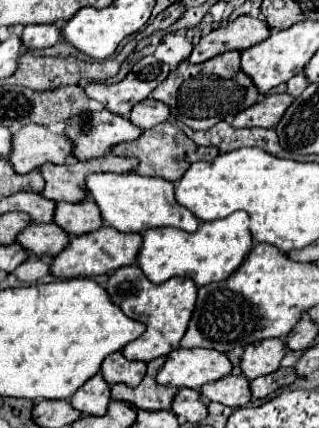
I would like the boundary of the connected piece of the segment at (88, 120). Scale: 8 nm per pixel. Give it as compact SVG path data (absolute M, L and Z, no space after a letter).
M109 111L81 113L67 121L63 131L65 137L73 141L73 157L79 161L89 161L101 157L111 145L133 141L141 135L141 129L131 125L129 119Z

